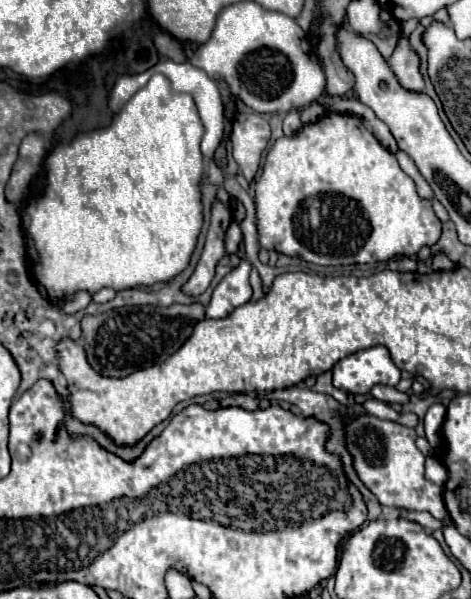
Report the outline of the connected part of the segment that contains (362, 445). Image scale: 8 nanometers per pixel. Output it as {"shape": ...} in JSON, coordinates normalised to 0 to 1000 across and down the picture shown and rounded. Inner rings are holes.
{"shape":[[[764,693],[735,710],[735,740],[752,760],[752,780],[773,810],[820,846],[854,846],[879,853],[909,853],[926,866],[947,863],[947,843],[938,836],[938,813],[900,800],[900,756],[887,753],[879,716],[854,713],[832,703]]]}

